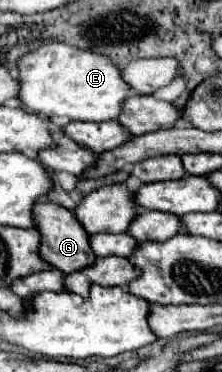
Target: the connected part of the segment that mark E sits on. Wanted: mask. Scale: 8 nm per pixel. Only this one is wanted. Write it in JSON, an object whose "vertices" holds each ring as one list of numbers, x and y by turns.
{"vertices":[[46,43,24,55,18,61,18,79,20,99,28,111,46,117,70,117,74,121,118,119,124,99,132,93,128,83,122,79,122,69,112,63,112,59,68,43]]}

